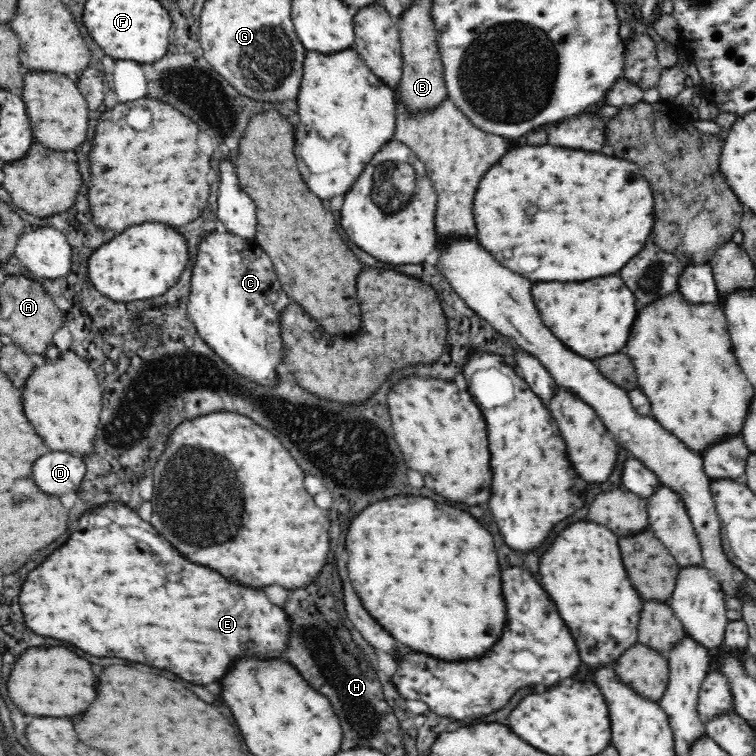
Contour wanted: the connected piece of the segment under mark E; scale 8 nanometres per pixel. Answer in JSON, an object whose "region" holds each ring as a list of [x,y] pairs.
{"region":[[[112,506],[96,509],[92,511],[92,514],[88,514],[80,520],[80,526],[82,526],[84,534],[74,532],[70,536],[70,540],[62,548],[58,548],[52,556],[48,556],[48,560],[42,562],[42,566],[38,570],[34,570],[34,574],[30,574],[24,582],[20,604],[22,604],[22,612],[26,614],[26,624],[36,634],[70,642],[94,658],[122,658],[122,660],[130,660],[130,662],[148,664],[148,666],[154,666],[160,670],[168,670],[196,686],[206,686],[212,682],[220,684],[222,678],[226,676],[226,670],[230,670],[230,666],[240,658],[274,660],[274,658],[280,658],[282,652],[288,648],[290,634],[292,634],[292,622],[282,608],[272,604],[266,598],[266,594],[260,590],[248,590],[244,586],[232,584],[214,570],[184,560],[184,557],[149,522],[144,521],[134,510],[130,510],[130,507]]]}

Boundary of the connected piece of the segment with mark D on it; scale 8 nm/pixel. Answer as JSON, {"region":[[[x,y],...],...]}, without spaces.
{"region":[[[52,450],[36,460],[34,482],[44,494],[62,498],[80,492],[85,472],[83,459],[72,453]]]}

